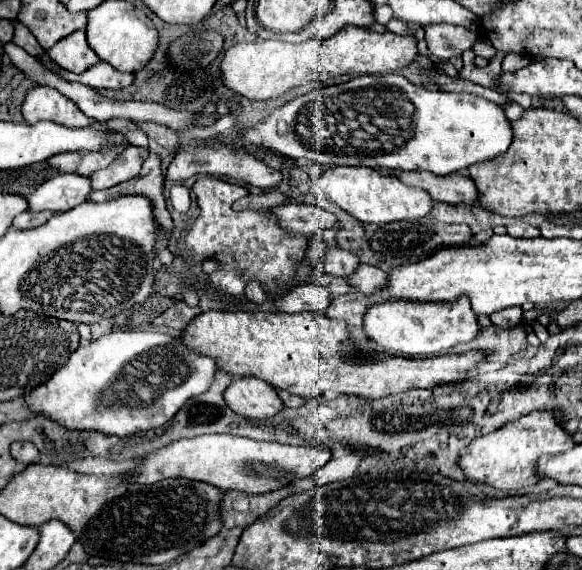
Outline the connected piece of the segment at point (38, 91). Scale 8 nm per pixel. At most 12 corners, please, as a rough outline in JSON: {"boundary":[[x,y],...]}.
{"boundary":[[47,86],[31,88],[21,106],[27,124],[51,120],[87,128],[69,98]]}

